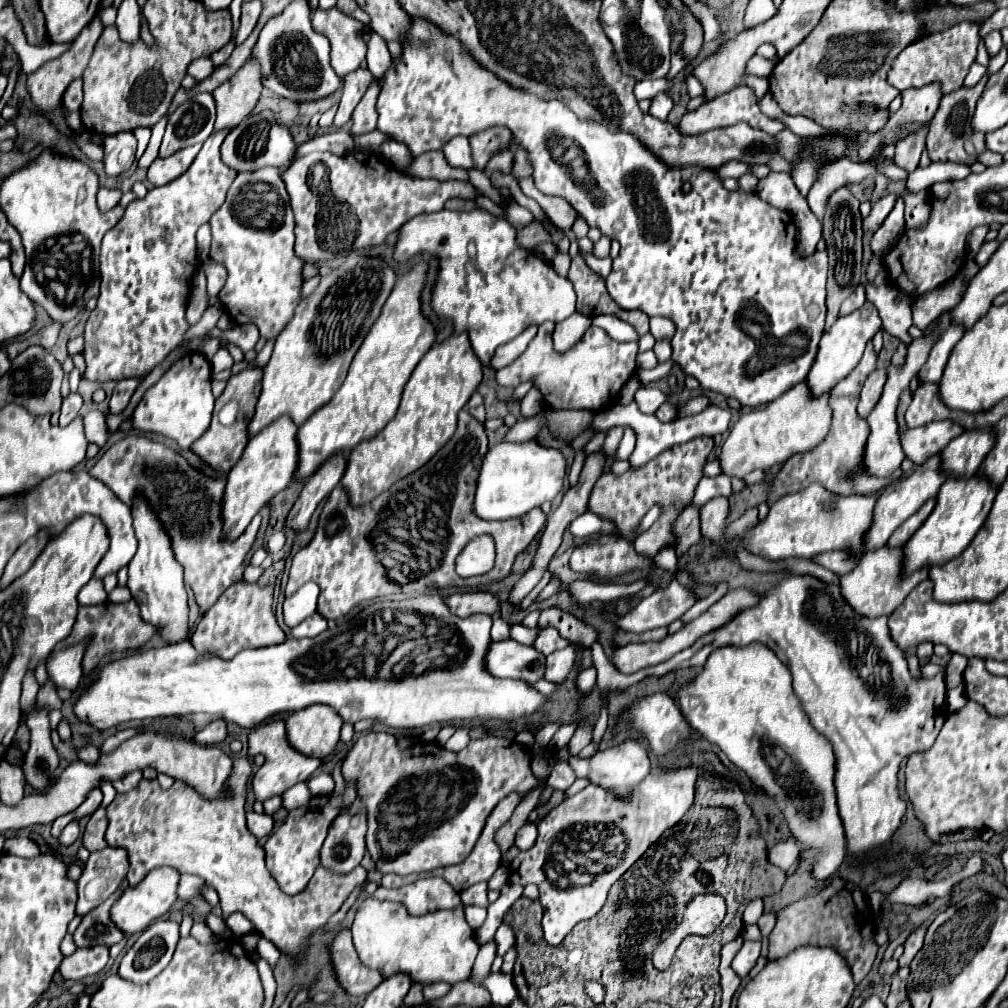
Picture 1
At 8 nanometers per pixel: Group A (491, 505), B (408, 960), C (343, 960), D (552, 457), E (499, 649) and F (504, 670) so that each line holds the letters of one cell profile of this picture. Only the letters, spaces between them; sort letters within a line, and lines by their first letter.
A D
B
C
E F

